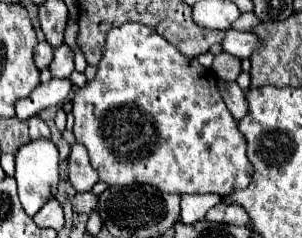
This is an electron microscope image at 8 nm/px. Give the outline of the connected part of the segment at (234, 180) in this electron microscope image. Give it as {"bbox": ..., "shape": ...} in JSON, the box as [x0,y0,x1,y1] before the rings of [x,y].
{"bbox":[72,22,254,196],"shape":[[[126,22],[126,24],[118,26],[118,28],[112,28],[106,34],[106,46],[104,46],[104,52],[102,52],[102,60],[98,64],[96,76],[94,76],[94,80],[88,80],[86,86],[82,86],[74,94],[72,106],[74,106],[72,114],[74,114],[74,120],[76,120],[74,122],[76,142],[86,146],[88,156],[90,156],[90,164],[98,170],[100,180],[106,182],[108,186],[116,186],[116,184],[126,186],[126,184],[138,182],[138,184],[154,184],[156,188],[160,188],[164,192],[178,192],[178,194],[206,194],[206,192],[214,192],[214,194],[220,194],[220,196],[228,196],[228,194],[232,194],[236,190],[242,190],[244,186],[250,184],[254,166],[246,158],[246,140],[240,134],[236,120],[232,118],[230,110],[226,108],[226,104],[222,100],[222,94],[218,90],[216,74],[212,70],[200,66],[200,62],[196,58],[186,58],[184,54],[180,54],[178,48],[172,42],[168,42],[166,38],[156,34],[150,26],[144,26],[144,24],[138,24],[138,22]]]}

